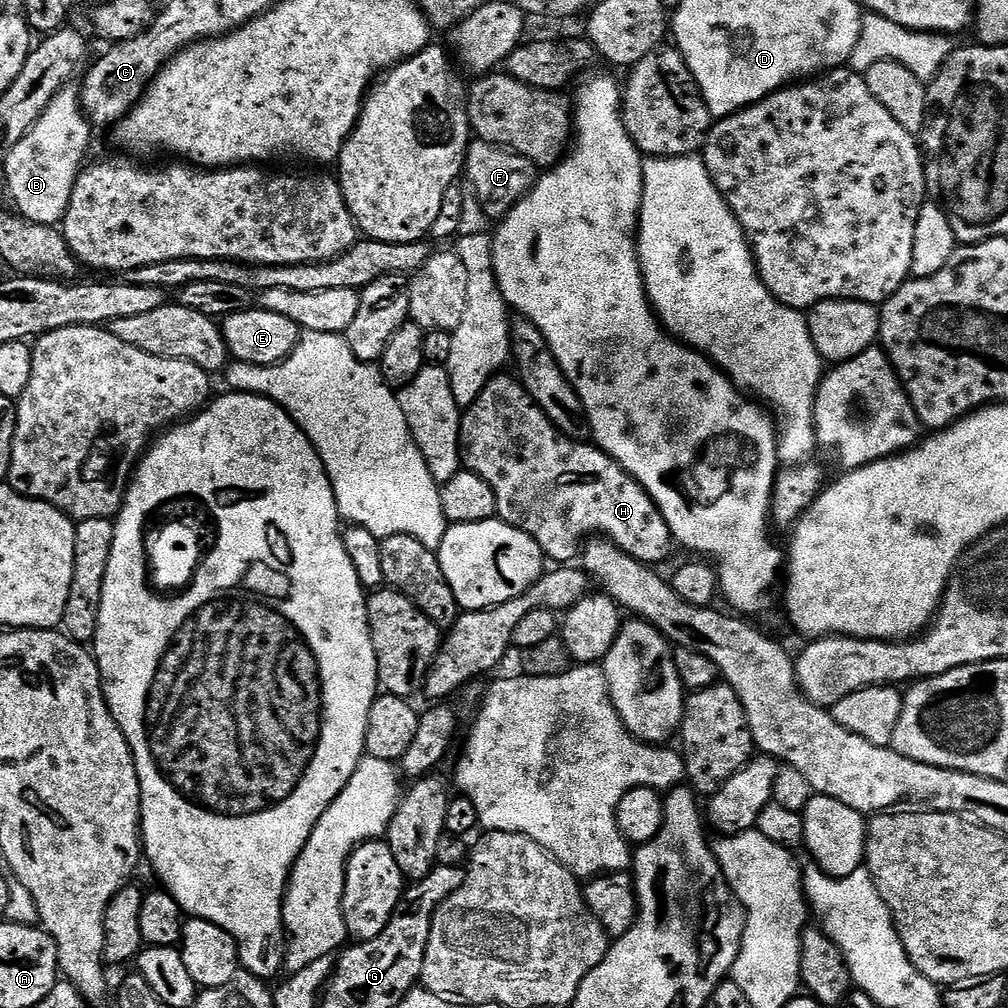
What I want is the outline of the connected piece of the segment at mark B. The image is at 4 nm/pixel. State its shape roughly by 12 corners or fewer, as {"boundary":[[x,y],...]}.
{"boundary":[[66,86],[2,162],[19,215],[68,212],[93,127]]}

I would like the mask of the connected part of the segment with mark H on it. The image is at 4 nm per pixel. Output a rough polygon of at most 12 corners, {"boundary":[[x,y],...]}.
{"boundary":[[515,375],[463,409],[463,467],[554,564],[605,536],[660,563],[674,537],[603,448]]}

